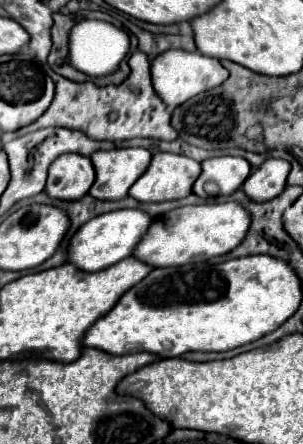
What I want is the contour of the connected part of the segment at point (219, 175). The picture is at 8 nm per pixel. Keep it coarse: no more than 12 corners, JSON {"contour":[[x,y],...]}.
{"contour":[[239,156],[201,162],[193,192],[207,198],[203,184],[213,180],[221,194],[233,194],[251,174]]}

